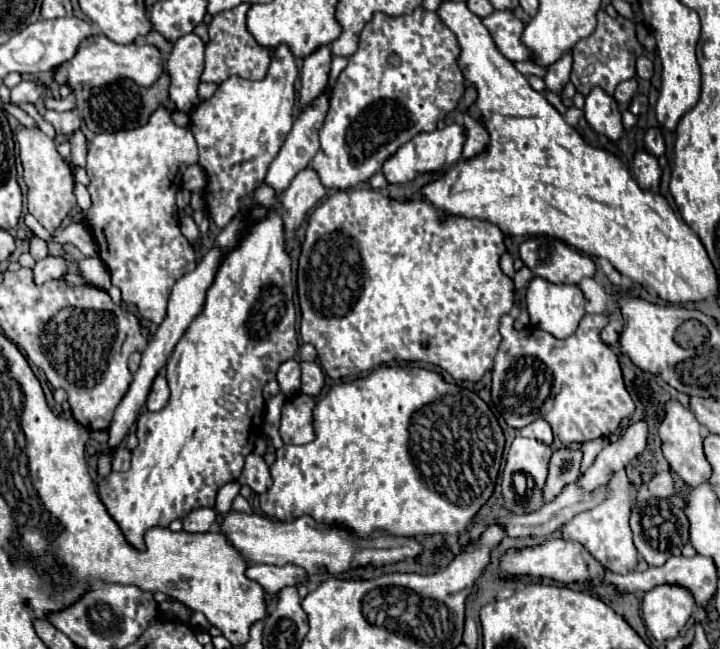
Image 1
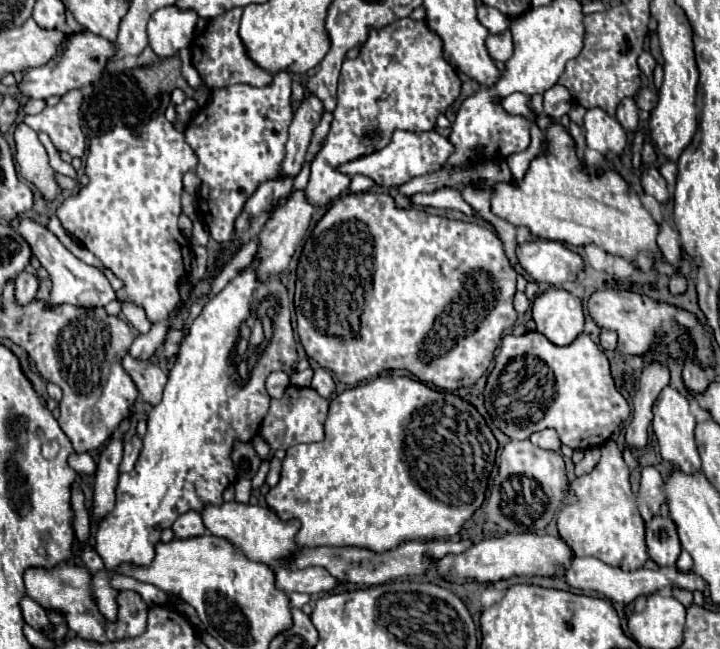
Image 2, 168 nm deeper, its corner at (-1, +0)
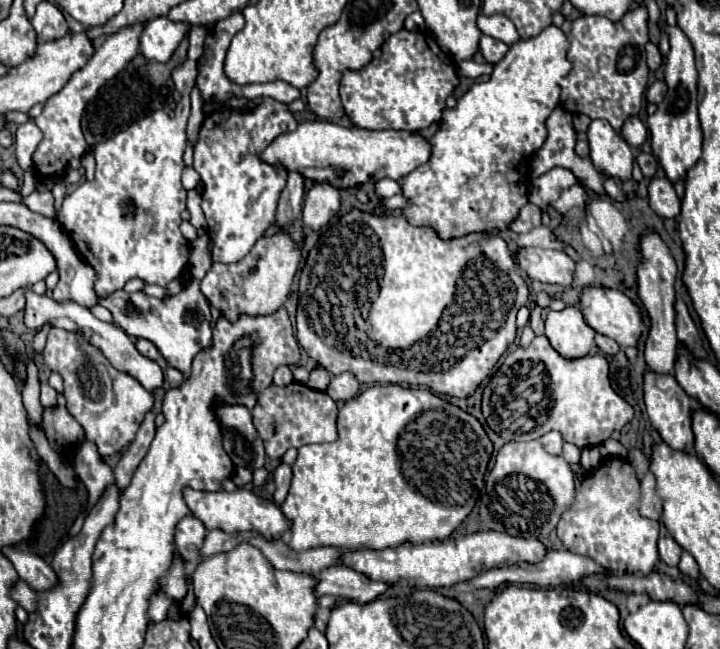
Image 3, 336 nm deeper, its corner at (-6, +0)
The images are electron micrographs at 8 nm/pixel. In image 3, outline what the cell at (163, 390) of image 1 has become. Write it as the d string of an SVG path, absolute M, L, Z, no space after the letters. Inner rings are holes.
M32 288L26 290L26 306L24 306L24 324L38 332L42 326L54 326L54 328L64 328L68 332L76 332L80 334L86 342L90 342L90 346L102 350L102 354L106 356L106 360L120 372L126 372L130 376L134 376L146 390L156 390L162 386L162 370L154 360L144 358L136 348L134 342L126 336L126 332L114 324L106 324L102 320L98 320L96 316L92 316L92 312L76 302L56 302L54 298L46 296L46 294L36 294Z

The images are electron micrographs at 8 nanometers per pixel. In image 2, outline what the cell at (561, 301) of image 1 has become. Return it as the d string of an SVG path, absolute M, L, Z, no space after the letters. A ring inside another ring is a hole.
M549 286L533 302L533 320L537 332L545 334L553 344L567 346L583 332L581 298L563 288Z

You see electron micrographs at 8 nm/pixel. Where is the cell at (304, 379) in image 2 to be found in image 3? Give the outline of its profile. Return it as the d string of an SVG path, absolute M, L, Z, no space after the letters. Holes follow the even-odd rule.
M314 368L312 372L310 372L310 380L308 380L308 386L310 388L314 388L314 390L326 390L326 386L330 384L330 378L332 378L332 374L328 372L328 370L324 370L324 368Z

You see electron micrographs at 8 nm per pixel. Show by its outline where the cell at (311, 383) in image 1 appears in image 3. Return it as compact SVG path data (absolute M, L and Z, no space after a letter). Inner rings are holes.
M344 372L340 376L334 376L326 394L330 394L330 398L334 398L336 402L338 400L350 400L354 398L358 392L360 392L360 382L354 378L354 374L350 372Z

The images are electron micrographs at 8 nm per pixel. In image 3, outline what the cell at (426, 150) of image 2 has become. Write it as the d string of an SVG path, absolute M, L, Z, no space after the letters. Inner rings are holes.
M306 120L294 132L280 134L260 160L272 166L282 166L286 172L298 172L310 182L326 182L338 190L350 190L364 182L378 182L382 178L400 180L402 176L426 164L430 158L430 142L416 132L406 130L364 130L358 126L344 128L332 122Z

